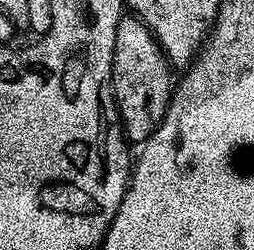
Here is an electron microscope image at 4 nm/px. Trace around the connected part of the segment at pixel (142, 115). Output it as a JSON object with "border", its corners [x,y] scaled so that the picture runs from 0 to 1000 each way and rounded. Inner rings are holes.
{"border":[[[531,64],[476,68],[457,140],[449,144],[449,224],[441,228],[441,380],[457,392],[457,444],[472,456],[472,504],[488,516],[488,548],[508,572],[559,576],[622,512],[622,496],[654,464],[661,408],[677,396],[685,356],[681,268],[661,228],[630,200],[630,180],[606,160],[591,112],[559,96]]]}

